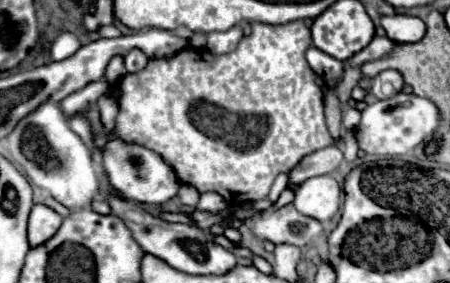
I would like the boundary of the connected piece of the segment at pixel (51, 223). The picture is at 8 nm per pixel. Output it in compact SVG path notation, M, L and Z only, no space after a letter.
M36 203L32 207L30 221L28 221L28 239L30 239L30 245L36 247L36 245L46 243L56 233L56 229L60 225L62 225L62 217L54 209L50 209L48 205Z

